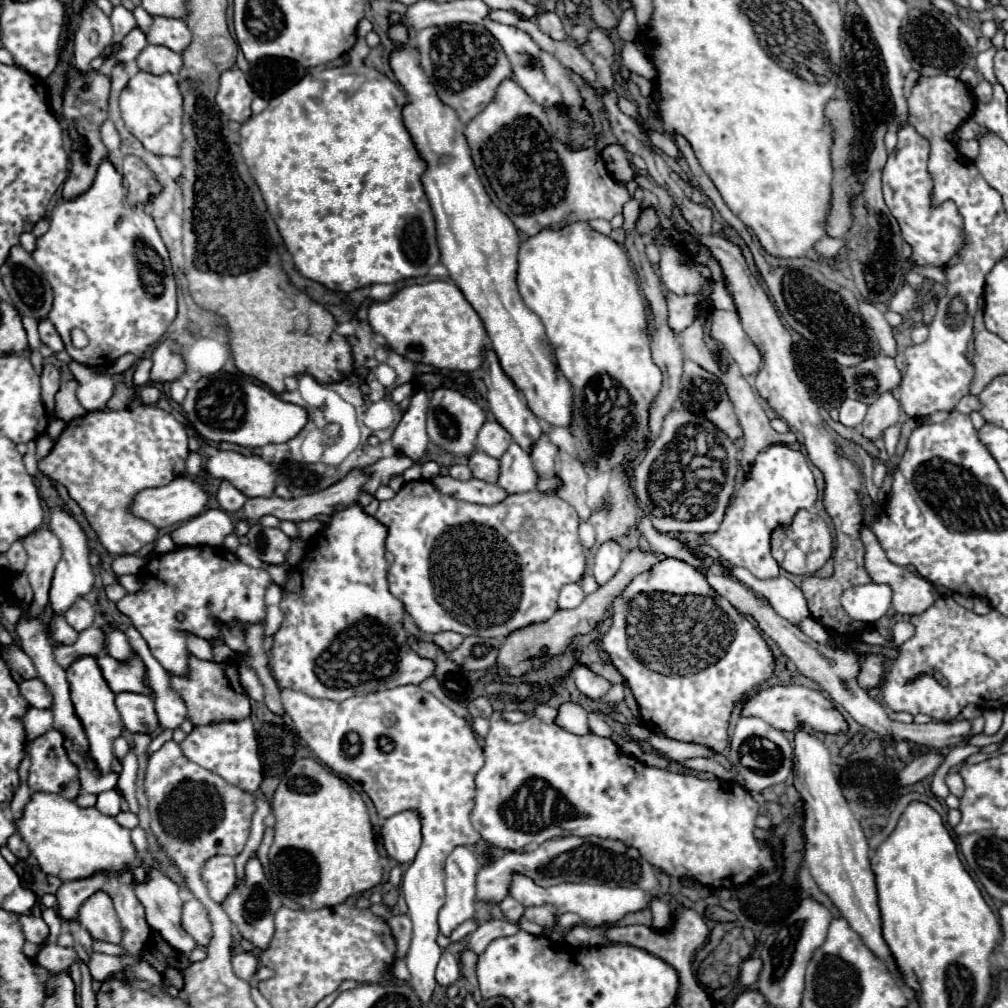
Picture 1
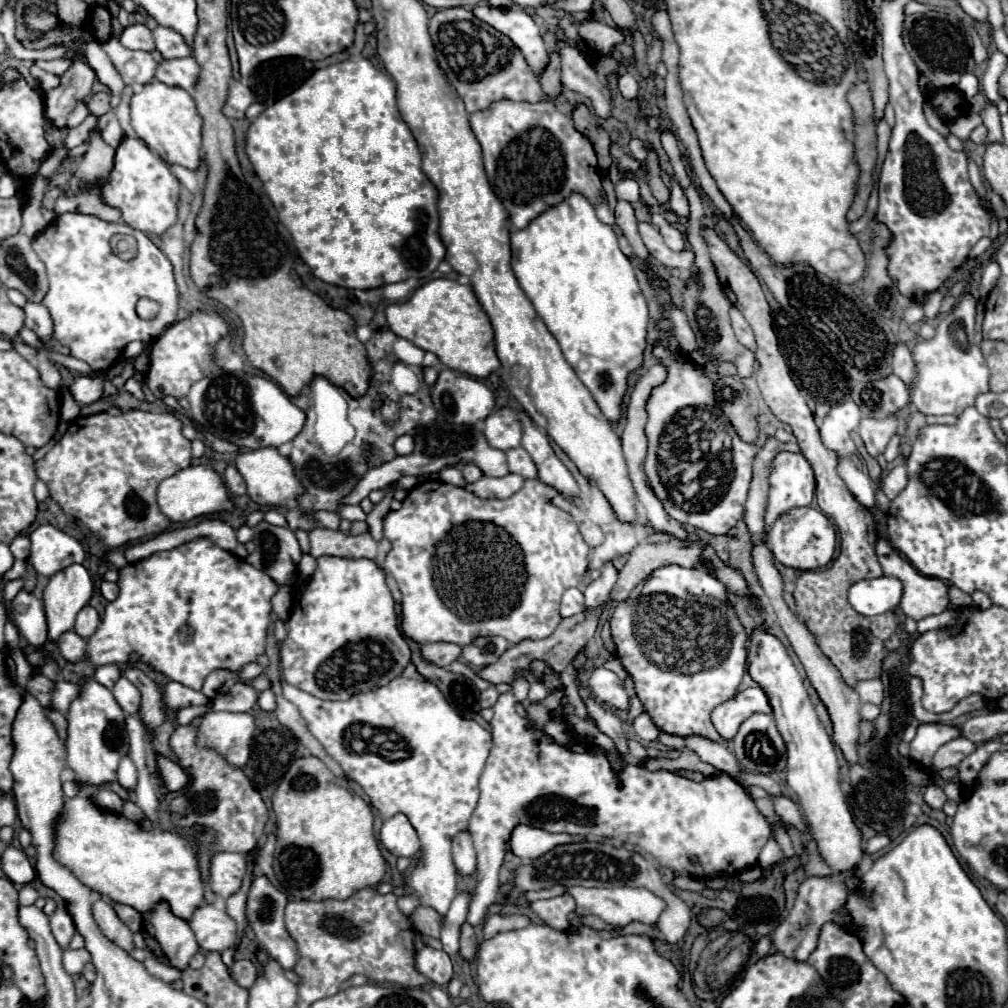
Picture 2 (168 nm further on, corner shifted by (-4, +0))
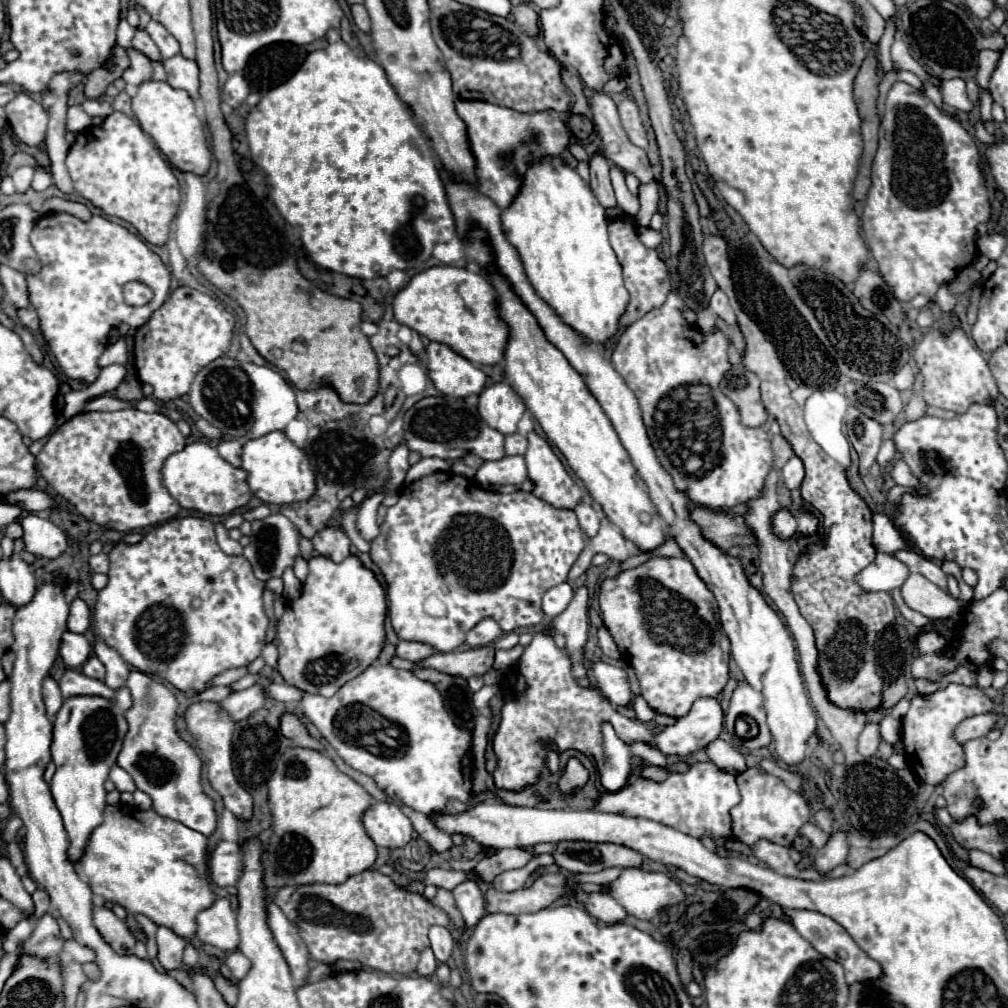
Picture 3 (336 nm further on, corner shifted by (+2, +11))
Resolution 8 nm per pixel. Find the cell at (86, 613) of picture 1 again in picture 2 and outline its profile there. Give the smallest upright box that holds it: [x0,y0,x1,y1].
[74,605,100,639]

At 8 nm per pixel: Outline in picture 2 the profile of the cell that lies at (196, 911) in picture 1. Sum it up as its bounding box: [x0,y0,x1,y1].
[190,905,236,951]

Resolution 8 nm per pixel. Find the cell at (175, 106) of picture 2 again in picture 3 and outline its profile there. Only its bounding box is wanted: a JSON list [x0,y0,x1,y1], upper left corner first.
[132,80,210,176]

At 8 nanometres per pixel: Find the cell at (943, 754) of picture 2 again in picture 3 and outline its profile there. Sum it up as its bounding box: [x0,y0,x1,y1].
[954,712,998,744]

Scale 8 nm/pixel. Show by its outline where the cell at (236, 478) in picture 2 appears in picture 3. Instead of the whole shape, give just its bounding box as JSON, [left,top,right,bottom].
[218,440,242,468]

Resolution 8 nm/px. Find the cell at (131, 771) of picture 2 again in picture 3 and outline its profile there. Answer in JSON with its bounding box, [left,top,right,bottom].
[110,764,136,792]

